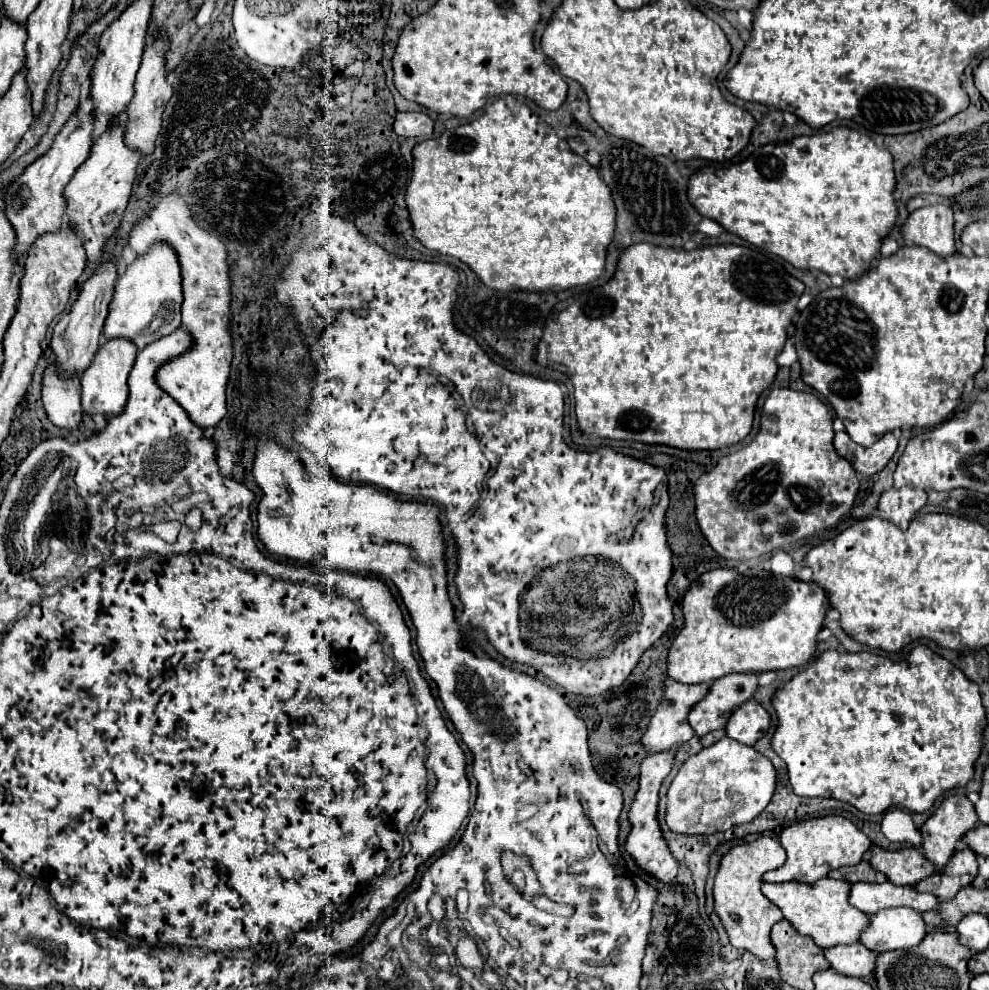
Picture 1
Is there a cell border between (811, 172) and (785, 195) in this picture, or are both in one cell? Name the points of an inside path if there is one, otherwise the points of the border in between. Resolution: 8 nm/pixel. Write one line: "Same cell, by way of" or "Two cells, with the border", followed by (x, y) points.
Same cell, by way of (787, 195)

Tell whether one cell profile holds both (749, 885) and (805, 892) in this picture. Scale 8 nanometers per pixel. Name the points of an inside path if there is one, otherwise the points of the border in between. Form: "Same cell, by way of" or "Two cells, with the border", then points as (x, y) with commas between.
Two cells, with the border (764, 882), (760, 890), (771, 903), (779, 907), (784, 918)

